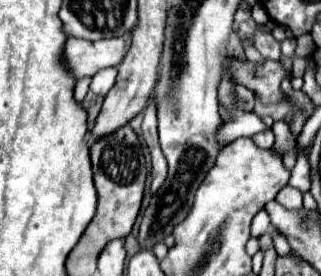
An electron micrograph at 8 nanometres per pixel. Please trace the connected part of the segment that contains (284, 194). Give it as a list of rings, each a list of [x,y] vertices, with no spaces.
[[[285,186],[277,196],[275,200],[285,206],[287,210],[301,210],[303,208],[303,194],[297,190],[297,188],[291,188],[291,186]]]

